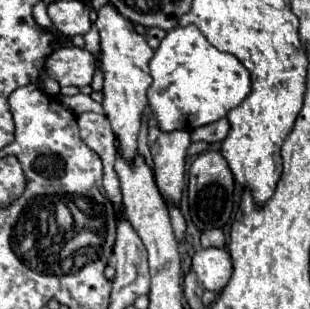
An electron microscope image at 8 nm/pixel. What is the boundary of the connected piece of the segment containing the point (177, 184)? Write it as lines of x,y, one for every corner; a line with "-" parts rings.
152,116
148,126
150,126
148,140
158,190
166,202
178,206
184,190
184,166
186,166
186,150
190,146
190,134
184,130
176,130
172,134
160,134
156,120

